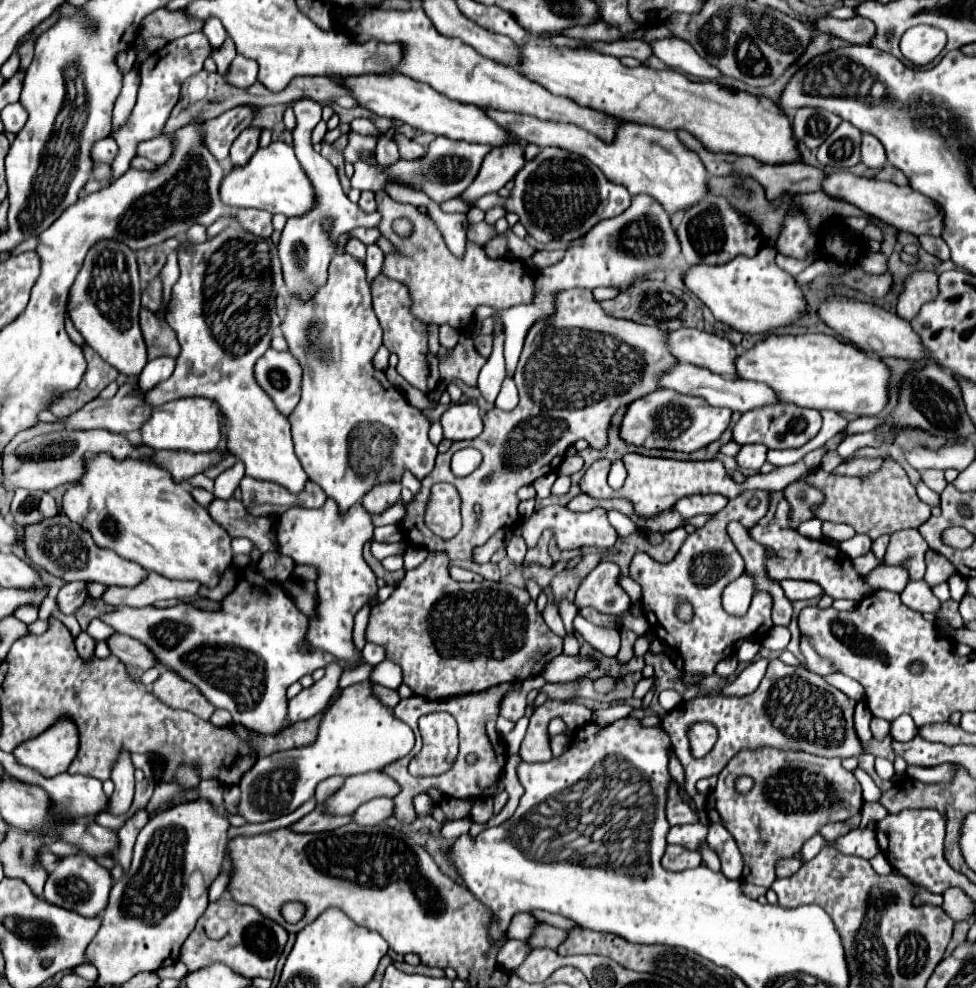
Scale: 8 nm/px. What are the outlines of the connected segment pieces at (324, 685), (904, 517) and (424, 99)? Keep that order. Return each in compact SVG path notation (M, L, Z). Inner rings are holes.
M329 665L325 671L327 673L325 673L325 677L321 681L317 681L309 689L303 689L297 697L289 699L287 719L285 719L287 727L293 725L293 723L297 723L297 721L307 721L307 719L315 717L319 711L323 711L327 707L329 699L337 691L341 669Z
M885 459L881 469L867 477L843 477L815 469L801 479L813 479L813 483L825 491L825 503L817 507L821 521L847 523L857 533L865 533L871 539L877 539L883 533L891 535L901 529L917 529L931 517L931 507L917 497L907 473L895 459Z
M367 73L367 75L357 75L357 77L345 77L337 79L357 101L359 107L369 109L371 113L379 117L389 117L397 119L403 123L409 123L411 127L433 133L433 135L445 135L449 139L461 139L469 143L485 143L491 147L503 147L509 143L509 135L501 135L501 127L497 127L481 107L477 105L465 105L457 103L437 91L433 91L425 83L417 83L415 79L409 79L407 75L401 73Z

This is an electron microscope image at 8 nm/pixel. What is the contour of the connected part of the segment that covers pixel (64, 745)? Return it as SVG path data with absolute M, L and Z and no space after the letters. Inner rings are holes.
M57 723L39 737L21 743L13 755L19 765L35 769L43 777L65 773L77 755L77 729L73 723Z

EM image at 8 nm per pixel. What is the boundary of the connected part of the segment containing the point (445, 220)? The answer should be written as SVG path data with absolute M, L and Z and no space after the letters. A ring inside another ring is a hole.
M433 203L431 209L433 209L433 213L429 213L429 215L435 221L435 225L439 227L439 231L443 233L447 247L451 249L453 255L461 257L465 251L465 239L467 239L465 237L467 217L463 213L443 213L437 203Z

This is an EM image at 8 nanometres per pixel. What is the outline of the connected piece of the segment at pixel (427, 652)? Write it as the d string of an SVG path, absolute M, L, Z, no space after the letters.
M429 553L419 567L405 571L405 579L395 587L393 595L371 609L365 629L365 639L385 647L387 659L401 665L403 683L417 695L439 699L455 693L485 691L501 683L521 683L539 675L535 665L545 665L563 651L563 639L545 625L527 589L501 581L459 583L449 577L447 563L445 553Z

